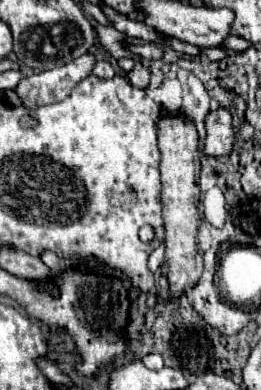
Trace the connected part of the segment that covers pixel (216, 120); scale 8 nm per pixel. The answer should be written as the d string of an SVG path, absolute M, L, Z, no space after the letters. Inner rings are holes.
M218 107L206 115L206 145L204 153L210 157L226 157L232 151L234 131L232 131L232 115Z

